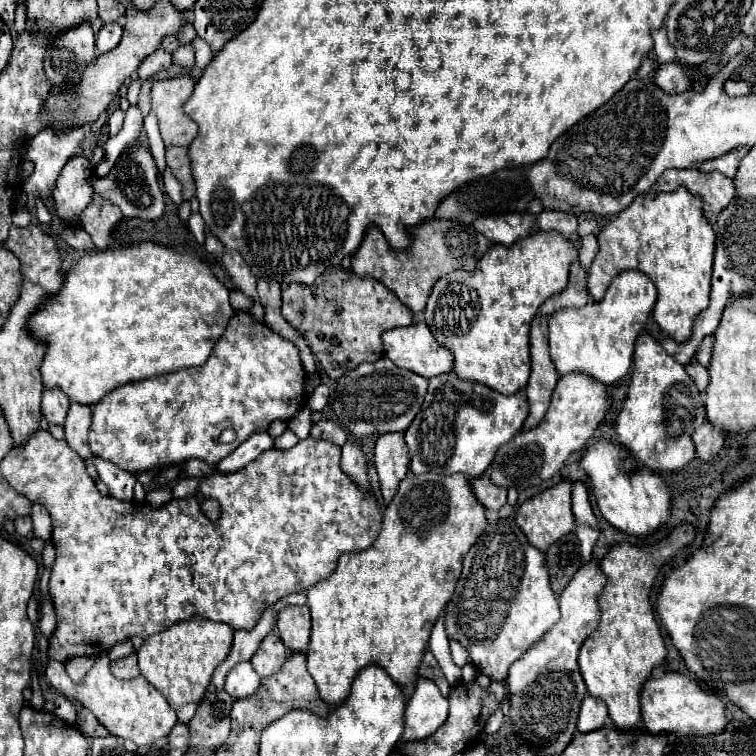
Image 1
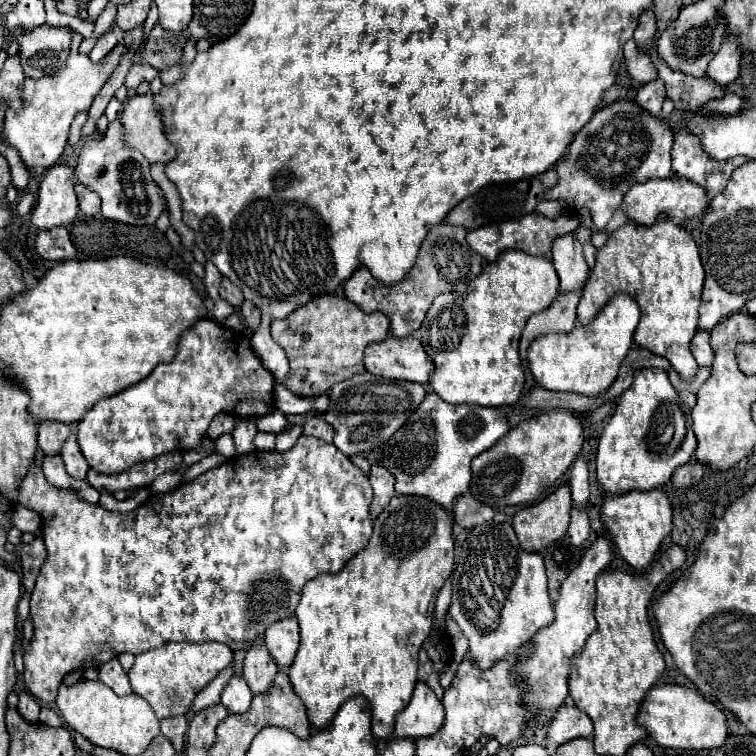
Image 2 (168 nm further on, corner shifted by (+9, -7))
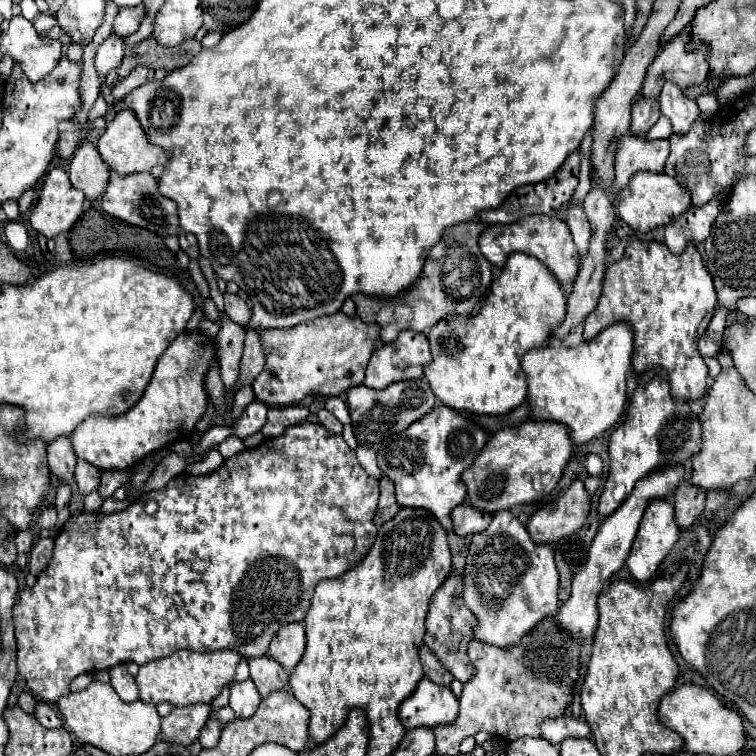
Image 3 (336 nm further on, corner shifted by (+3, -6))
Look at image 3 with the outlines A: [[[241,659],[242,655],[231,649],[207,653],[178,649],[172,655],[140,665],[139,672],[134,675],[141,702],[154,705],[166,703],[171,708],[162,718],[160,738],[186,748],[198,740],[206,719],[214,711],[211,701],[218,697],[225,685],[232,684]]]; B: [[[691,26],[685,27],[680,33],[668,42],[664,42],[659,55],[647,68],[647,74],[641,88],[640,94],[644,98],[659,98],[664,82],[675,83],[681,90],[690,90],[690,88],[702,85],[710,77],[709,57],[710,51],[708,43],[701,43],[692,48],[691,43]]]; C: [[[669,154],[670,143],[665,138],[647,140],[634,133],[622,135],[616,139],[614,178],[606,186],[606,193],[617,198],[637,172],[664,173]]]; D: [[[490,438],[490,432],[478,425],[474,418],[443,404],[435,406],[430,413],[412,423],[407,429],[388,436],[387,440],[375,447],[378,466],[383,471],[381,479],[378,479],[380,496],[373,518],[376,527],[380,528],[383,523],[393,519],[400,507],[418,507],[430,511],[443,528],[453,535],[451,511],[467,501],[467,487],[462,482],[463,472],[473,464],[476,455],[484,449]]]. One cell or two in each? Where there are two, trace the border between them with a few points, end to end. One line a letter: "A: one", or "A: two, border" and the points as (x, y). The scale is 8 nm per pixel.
A: two, border (210, 704), (208, 702), (194, 702), (171, 708)
B: one
C: one
D: two, border (382, 475), (384, 474), (393, 484), (395, 499), (400, 506)

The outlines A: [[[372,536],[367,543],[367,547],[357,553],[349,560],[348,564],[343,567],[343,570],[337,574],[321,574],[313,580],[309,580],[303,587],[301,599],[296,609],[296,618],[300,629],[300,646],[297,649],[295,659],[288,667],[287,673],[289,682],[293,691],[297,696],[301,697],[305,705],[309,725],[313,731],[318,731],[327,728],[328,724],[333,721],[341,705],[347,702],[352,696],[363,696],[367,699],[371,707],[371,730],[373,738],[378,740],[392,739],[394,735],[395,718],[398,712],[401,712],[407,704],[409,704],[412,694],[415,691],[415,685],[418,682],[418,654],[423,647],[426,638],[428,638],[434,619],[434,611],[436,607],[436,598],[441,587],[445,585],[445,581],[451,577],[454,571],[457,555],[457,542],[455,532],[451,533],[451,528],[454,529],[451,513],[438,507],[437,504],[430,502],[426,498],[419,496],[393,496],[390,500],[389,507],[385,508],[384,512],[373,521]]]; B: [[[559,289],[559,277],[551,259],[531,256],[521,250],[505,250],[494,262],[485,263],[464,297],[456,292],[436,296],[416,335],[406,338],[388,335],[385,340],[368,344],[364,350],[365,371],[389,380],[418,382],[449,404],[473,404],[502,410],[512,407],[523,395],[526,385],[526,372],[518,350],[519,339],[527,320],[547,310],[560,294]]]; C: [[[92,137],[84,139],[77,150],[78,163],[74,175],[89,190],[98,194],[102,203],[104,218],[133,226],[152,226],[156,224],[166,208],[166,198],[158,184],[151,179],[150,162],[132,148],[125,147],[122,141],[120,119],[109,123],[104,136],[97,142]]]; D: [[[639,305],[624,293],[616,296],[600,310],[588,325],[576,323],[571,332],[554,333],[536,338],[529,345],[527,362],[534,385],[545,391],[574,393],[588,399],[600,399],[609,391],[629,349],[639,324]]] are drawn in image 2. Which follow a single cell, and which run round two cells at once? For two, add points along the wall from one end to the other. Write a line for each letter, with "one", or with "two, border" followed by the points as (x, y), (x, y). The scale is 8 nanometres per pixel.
A: one
B: two, border (415, 335), (420, 339), (422, 347), (433, 365), (433, 369), (427, 379), (428, 385)
C: one
D: one

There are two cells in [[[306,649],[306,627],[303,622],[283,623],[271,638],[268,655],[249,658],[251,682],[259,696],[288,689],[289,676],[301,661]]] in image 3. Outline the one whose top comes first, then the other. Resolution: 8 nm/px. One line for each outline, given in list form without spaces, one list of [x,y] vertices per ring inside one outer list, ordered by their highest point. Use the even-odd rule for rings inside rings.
[[[303,622],[283,623],[271,638],[268,654],[280,663],[287,674],[295,670],[306,649],[306,627]]]
[[[268,655],[249,658],[251,682],[255,685],[259,696],[268,697],[271,692],[288,689],[290,674],[287,674],[280,663]]]

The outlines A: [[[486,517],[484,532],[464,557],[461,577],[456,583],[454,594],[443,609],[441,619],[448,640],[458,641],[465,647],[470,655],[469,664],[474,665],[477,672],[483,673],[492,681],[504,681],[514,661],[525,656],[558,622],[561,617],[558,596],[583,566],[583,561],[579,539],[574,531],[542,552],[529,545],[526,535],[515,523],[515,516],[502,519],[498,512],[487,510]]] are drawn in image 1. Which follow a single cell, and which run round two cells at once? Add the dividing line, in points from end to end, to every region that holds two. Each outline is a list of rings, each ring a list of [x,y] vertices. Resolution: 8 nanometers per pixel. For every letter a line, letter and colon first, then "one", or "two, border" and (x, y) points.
A: two, border (545, 552), (544, 561), (550, 587), (557, 596)

